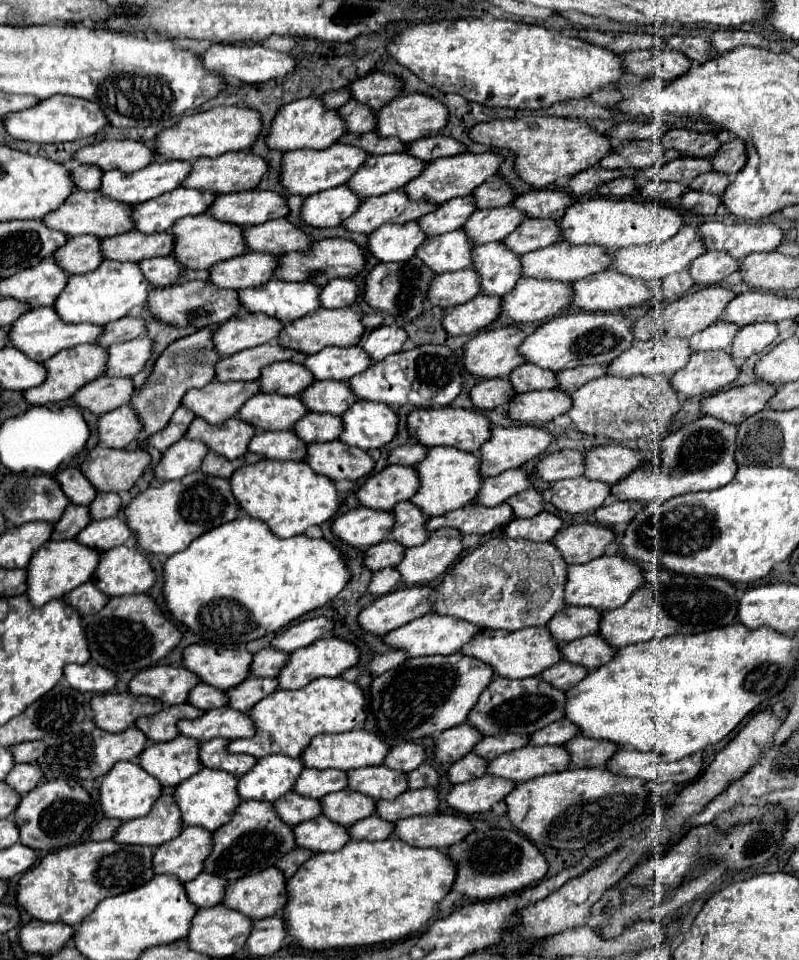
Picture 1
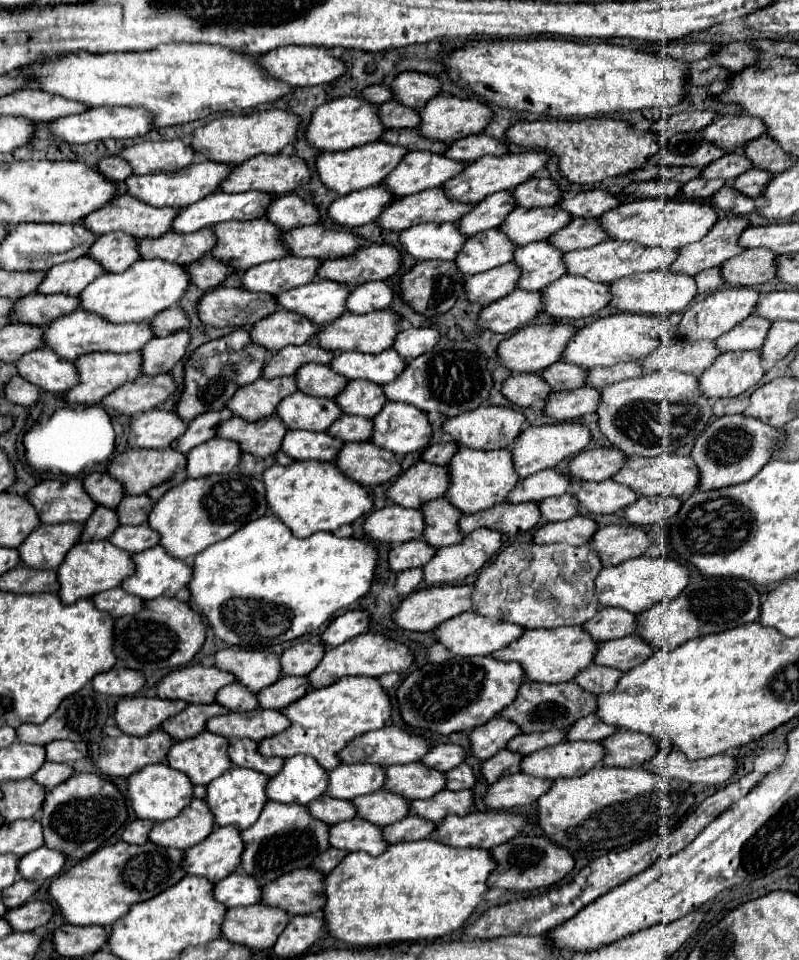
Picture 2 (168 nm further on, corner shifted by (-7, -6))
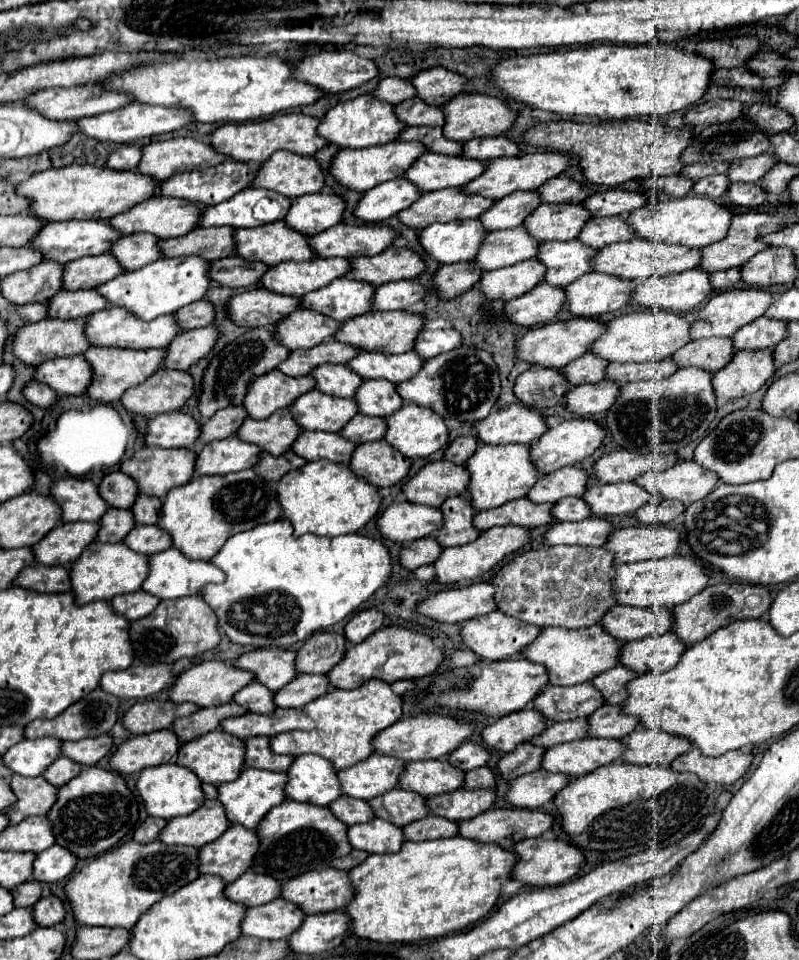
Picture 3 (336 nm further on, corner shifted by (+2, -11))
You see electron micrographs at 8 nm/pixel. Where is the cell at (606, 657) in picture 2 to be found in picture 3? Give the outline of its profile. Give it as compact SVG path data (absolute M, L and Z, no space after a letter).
M666 632L658 638L642 638L634 642L626 642L620 648L618 660L622 666L636 674L644 674L648 670L668 670L670 666L676 666L676 660L680 660L680 652L684 652L686 646L672 636L672 632Z

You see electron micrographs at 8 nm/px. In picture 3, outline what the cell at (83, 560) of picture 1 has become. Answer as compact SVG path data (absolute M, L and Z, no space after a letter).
M90 544L78 560L72 562L70 578L76 604L88 604L94 600L112 600L118 594L140 590L140 584L148 576L148 556L132 552L124 544Z

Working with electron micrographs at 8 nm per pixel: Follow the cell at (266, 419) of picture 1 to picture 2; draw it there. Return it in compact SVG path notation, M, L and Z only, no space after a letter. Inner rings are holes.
M301 391L289 395L277 407L277 415L285 419L283 423L287 429L309 429L309 431L327 431L329 425L321 423L335 423L343 411L335 403L335 399L327 397L313 397ZM301 423L301 425L299 425Z

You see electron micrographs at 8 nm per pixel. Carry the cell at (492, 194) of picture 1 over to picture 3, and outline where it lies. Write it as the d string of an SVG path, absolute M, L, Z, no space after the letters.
M550 178L546 184L536 188L542 202L548 204L580 204L586 198L586 192L582 186L570 178Z

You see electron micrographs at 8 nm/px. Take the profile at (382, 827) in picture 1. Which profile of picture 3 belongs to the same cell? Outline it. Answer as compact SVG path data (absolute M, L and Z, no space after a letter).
M426 816L422 820L410 822L402 830L404 830L404 840L412 840L412 842L452 838L456 836L456 822L448 822L438 816Z

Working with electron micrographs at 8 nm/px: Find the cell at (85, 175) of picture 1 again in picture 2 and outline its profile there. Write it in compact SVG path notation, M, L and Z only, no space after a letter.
M113 155L113 157L105 157L101 163L99 163L99 171L113 179L113 183L123 183L133 171L129 167L129 163L125 163L125 159L121 159L119 155Z

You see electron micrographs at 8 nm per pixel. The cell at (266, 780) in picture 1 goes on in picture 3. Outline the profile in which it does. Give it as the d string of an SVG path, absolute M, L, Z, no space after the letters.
M296 756L286 774L288 782L284 786L284 794L288 800L308 802L314 806L328 806L342 794L336 770L322 756Z

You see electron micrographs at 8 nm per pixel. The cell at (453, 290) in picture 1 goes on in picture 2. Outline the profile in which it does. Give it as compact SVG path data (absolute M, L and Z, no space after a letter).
M505 263L501 267L493 267L493 271L469 275L465 279L467 299L471 303L489 305L513 293L513 289L517 289L519 277L521 277L521 269L515 267L515 263Z

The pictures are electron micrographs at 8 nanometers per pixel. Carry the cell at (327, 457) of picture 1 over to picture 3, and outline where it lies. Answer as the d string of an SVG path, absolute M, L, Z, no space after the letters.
M380 440L356 446L350 460L350 470L356 472L358 478L364 478L368 484L388 488L406 478L410 462L384 440Z

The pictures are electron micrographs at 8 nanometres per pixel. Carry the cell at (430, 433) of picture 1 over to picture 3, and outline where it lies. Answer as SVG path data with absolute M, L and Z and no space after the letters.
M510 404L500 410L492 410L484 420L474 424L476 438L482 444L530 444L542 432L546 432L544 418L524 406L524 404Z

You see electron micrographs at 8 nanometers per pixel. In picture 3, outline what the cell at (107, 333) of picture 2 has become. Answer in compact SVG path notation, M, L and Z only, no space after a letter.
M106 308L88 316L84 326L84 336L90 346L102 348L132 348L132 350L146 350L146 348L164 348L170 340L180 332L178 324L174 324L174 316L160 316L152 322L132 320L124 312L124 308Z

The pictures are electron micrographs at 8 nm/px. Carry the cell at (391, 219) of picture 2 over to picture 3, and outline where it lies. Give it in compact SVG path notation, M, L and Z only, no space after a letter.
M462 188L436 190L422 194L412 206L400 210L396 218L404 226L420 230L434 222L478 218L478 214L490 208L492 204L494 200L484 200L484 196L468 196L462 192Z

